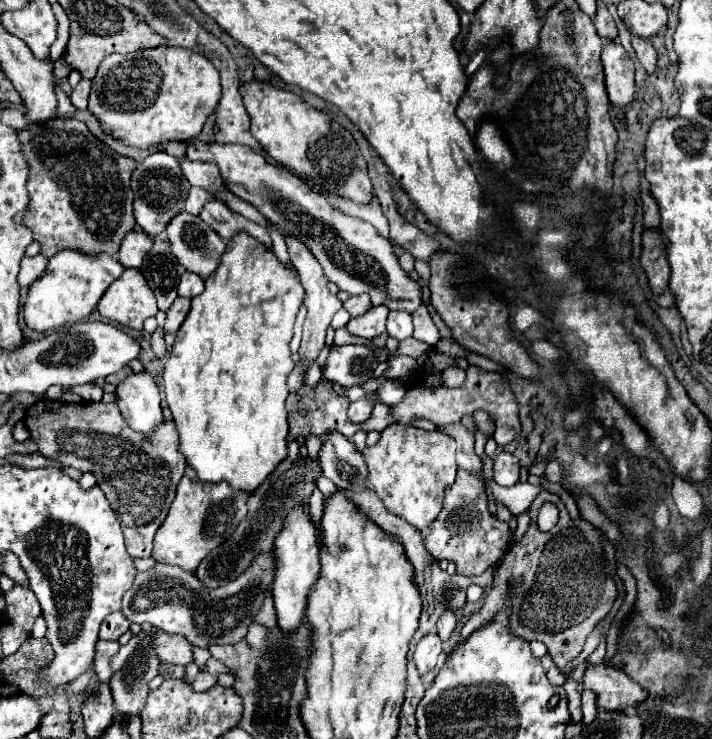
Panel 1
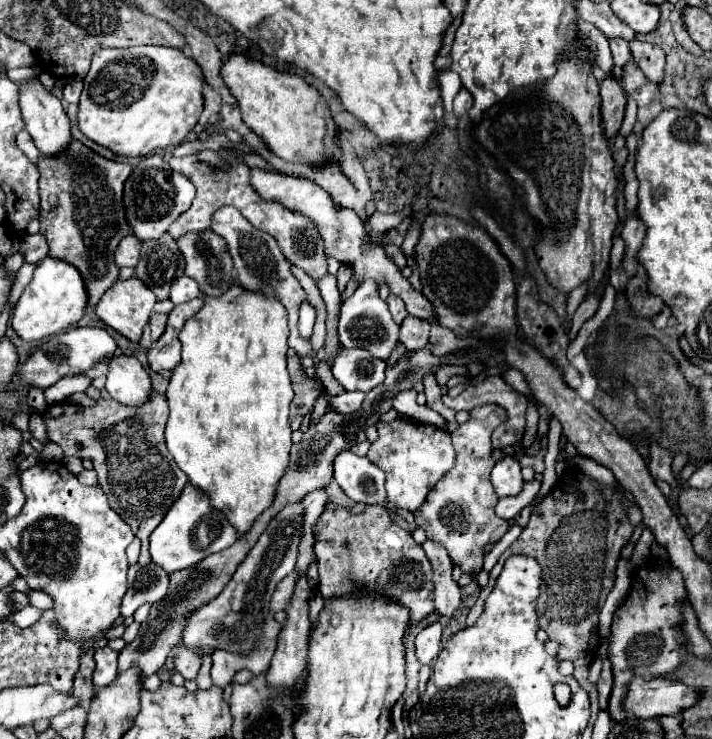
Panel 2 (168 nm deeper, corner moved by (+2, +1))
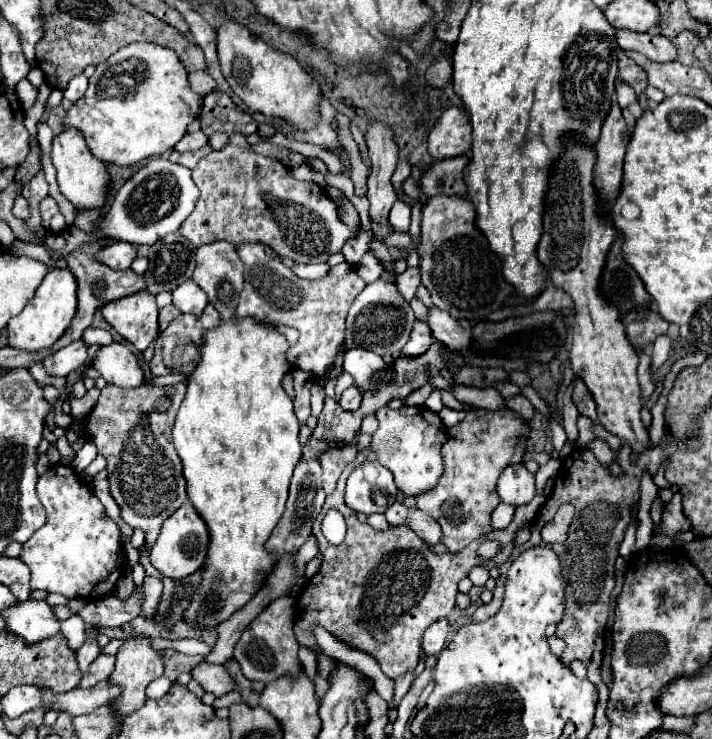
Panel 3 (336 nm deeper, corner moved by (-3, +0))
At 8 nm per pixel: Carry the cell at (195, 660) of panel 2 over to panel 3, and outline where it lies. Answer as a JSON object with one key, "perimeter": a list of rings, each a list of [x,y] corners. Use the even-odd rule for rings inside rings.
{"perimeter":[[[201,662],[191,670],[191,676],[203,686],[205,692],[215,694],[217,698],[239,688],[237,680],[227,672],[225,666],[205,666],[205,662]]]}

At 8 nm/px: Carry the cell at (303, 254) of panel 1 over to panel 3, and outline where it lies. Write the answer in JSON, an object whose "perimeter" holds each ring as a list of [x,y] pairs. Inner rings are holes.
{"perimeter":[[[233,132],[229,136],[229,144],[223,150],[207,154],[193,170],[193,180],[201,194],[195,204],[195,210],[181,224],[181,232],[197,246],[219,240],[231,244],[261,242],[267,244],[279,256],[287,256],[293,262],[325,262],[329,258],[329,252],[339,252],[351,236],[351,230],[339,220],[335,202],[329,198],[325,188],[315,182],[299,182],[279,160],[255,154],[245,134]]]}

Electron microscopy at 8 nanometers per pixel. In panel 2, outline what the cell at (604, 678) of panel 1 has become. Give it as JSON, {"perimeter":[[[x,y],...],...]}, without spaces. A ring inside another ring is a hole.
{"perimeter":[[[634,677],[626,685],[626,695],[622,701],[622,709],[626,713],[634,713],[638,719],[654,719],[662,715],[674,715],[678,709],[686,709],[686,705],[694,705],[694,693],[688,685],[670,679],[644,679]]]}

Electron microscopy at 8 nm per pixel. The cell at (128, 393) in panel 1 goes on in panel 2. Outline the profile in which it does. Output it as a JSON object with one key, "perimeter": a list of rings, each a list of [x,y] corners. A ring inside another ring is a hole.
{"perimeter":[[[112,357],[106,379],[106,391],[122,405],[142,407],[152,391],[148,371],[136,357]]]}

